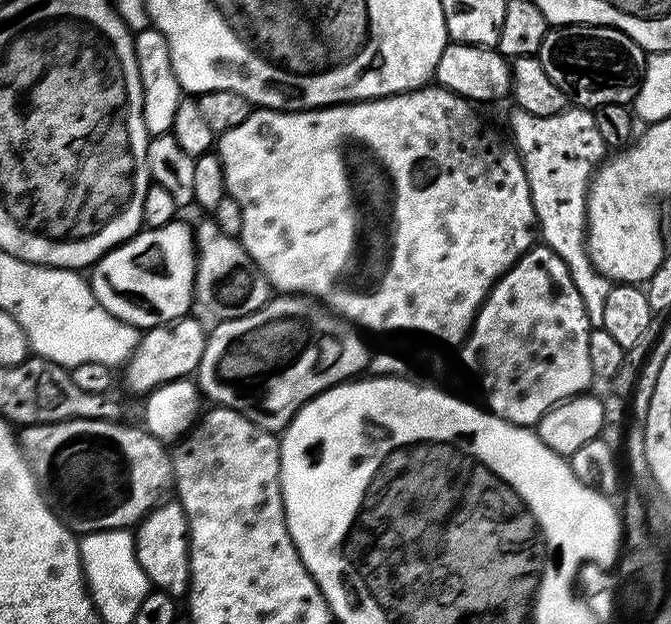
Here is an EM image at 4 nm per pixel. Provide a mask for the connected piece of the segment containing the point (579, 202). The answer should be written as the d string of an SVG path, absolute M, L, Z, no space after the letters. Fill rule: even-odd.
M569 106L563 112L549 116L535 116L519 110L513 113L510 140L524 163L539 239L541 236L544 239L541 241L560 255L562 262L566 262L574 278L574 286L578 286L578 294L582 294L589 325L599 326L602 309L606 307L606 294L610 294L613 281L596 271L588 257L586 243L588 185L606 156L596 112Z

